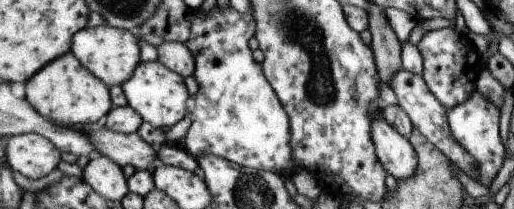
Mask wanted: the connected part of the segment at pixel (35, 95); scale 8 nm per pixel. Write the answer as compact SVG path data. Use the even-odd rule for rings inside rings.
M74 52L51 61L42 68L36 76L23 85L23 96L38 110L38 113L52 119L56 124L69 128L90 127L114 108L109 85L98 79L91 69L88 69Z

